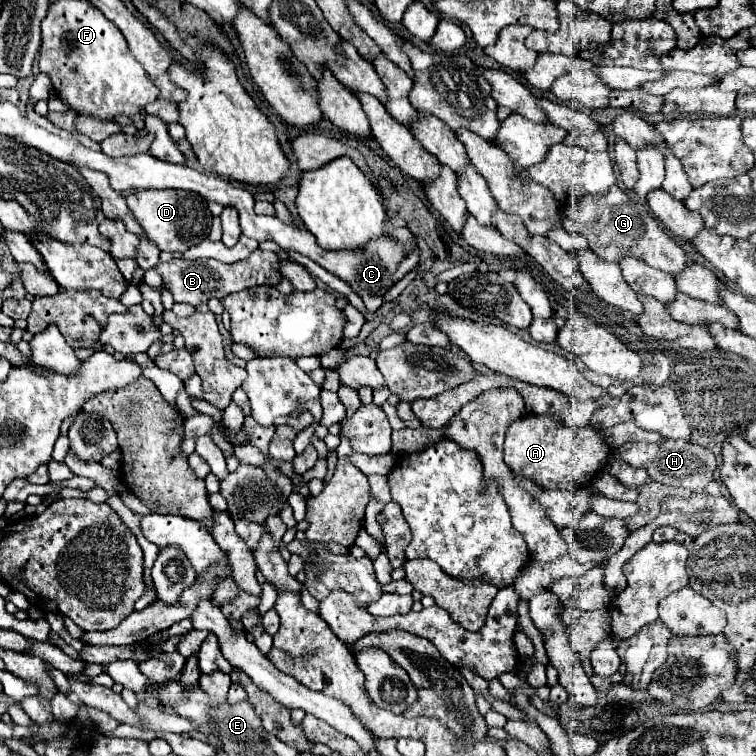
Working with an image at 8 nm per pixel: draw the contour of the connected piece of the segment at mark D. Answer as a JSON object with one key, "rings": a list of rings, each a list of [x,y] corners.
{"rings":[[[143,189],[127,197],[127,205],[133,211],[137,223],[143,227],[147,237],[159,245],[161,251],[183,253],[191,245],[203,241],[211,231],[211,211],[207,201],[193,191],[179,189]]]}

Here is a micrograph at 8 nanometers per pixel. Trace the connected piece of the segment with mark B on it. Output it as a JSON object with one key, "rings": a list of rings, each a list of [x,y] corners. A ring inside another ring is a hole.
{"rings":[[[253,251],[247,259],[237,261],[237,263],[221,263],[217,259],[195,259],[195,261],[187,261],[187,259],[171,259],[169,263],[159,263],[157,271],[163,277],[163,287],[169,289],[175,297],[175,303],[189,303],[189,305],[199,305],[199,303],[207,303],[209,299],[217,297],[227,297],[229,293],[237,293],[249,287],[257,287],[257,285],[277,285],[281,281],[281,273],[277,271],[279,265],[279,257],[275,253],[269,251]]]}

